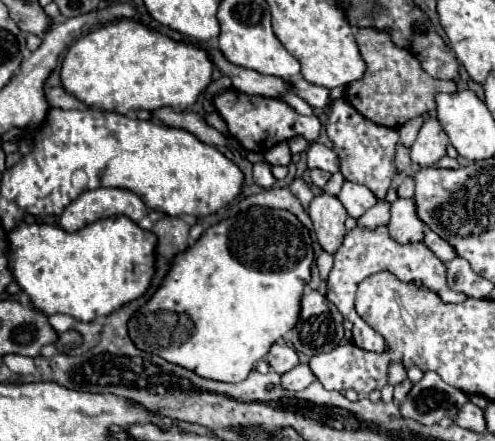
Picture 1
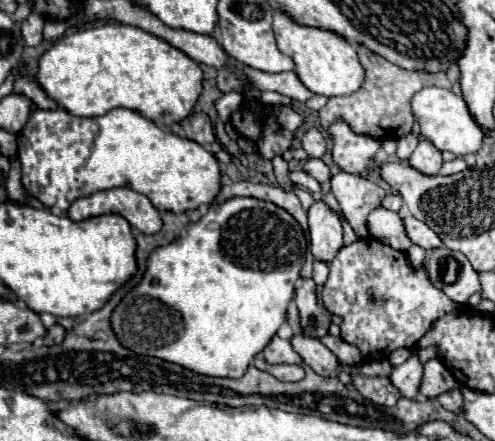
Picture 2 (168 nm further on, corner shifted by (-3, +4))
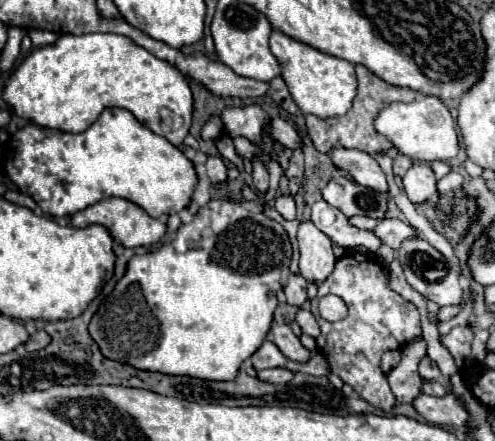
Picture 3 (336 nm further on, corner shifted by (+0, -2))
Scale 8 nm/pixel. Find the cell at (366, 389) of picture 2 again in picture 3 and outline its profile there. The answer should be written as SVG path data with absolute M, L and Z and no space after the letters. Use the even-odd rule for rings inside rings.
M347 254L337 260L333 274L319 286L317 298L311 300L311 312L321 326L317 348L327 358L331 372L337 374L345 384L349 384L363 400L367 400L375 408L381 408L383 412L391 412L395 396L379 364L383 352L401 350L407 342L421 336L419 310L415 308L415 304L403 300L397 292L389 290L387 280L381 274L381 264L377 260L359 264L357 260L353 260L353 256ZM327 294L337 294L345 300L349 314L343 320L327 322L319 316L317 302Z

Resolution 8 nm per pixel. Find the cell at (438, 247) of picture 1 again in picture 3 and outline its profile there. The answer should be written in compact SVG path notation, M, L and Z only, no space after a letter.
M385 218L381 220L375 228L373 228L373 234L387 246L391 246L393 250L399 248L401 240L405 240L405 236L419 236L415 232L413 226L401 222L401 220L393 220L393 218Z

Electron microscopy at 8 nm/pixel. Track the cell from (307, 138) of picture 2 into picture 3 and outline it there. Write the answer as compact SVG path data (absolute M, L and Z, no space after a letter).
M269 118L269 134L271 134L271 138L275 142L283 144L285 148L295 150L295 148L301 146L301 138L295 132L293 124L287 122L287 120L283 120L283 118Z

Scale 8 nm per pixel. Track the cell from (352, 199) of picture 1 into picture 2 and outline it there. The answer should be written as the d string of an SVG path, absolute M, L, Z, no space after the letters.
M338 172L332 176L332 194L340 202L340 210L358 238L367 238L366 218L382 204L386 192L368 178Z

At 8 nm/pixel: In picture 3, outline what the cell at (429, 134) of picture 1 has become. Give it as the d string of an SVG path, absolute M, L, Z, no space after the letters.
M415 162L415 166L403 176L403 190L413 204L429 202L437 194L435 174L431 166Z

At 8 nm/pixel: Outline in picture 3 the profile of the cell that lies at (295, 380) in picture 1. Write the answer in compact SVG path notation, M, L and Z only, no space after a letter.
M267 368L267 370L259 370L257 378L263 382L271 382L271 384L287 384L293 378L293 372L285 368Z

